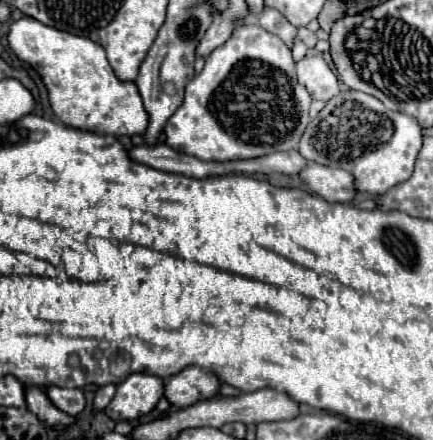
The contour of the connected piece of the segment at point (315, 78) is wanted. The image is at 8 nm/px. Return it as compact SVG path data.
M306 54L300 62L296 62L296 74L314 100L330 100L340 92L336 74L318 54Z

